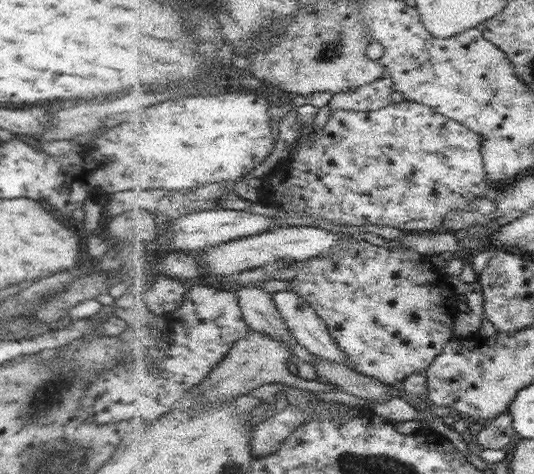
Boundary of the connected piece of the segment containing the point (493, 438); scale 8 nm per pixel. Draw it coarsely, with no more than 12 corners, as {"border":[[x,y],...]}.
{"border":[[511,412],[479,432],[482,449],[508,448],[517,430]]}

